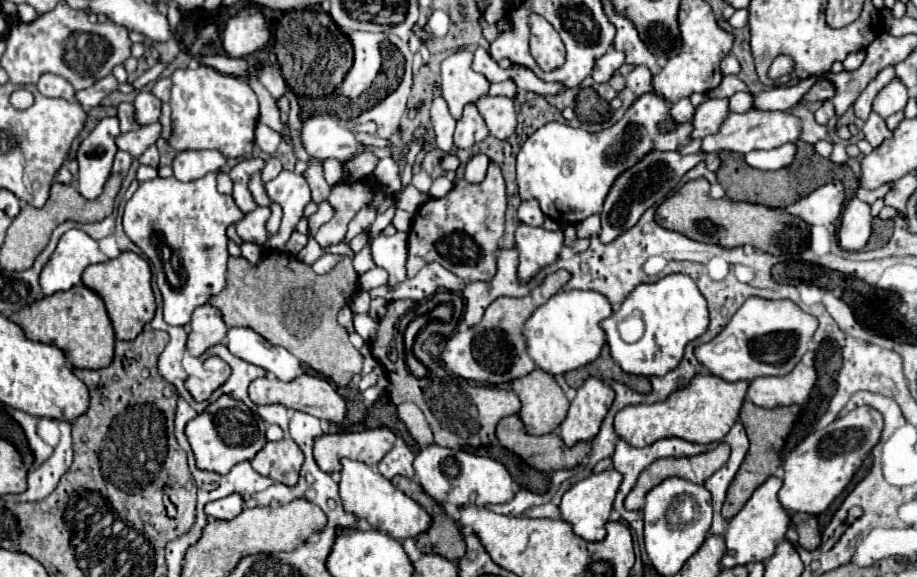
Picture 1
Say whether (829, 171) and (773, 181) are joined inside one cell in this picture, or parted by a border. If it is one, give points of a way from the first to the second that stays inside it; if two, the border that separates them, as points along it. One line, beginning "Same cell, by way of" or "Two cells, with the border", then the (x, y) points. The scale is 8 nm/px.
Same cell, by way of (801, 178)

